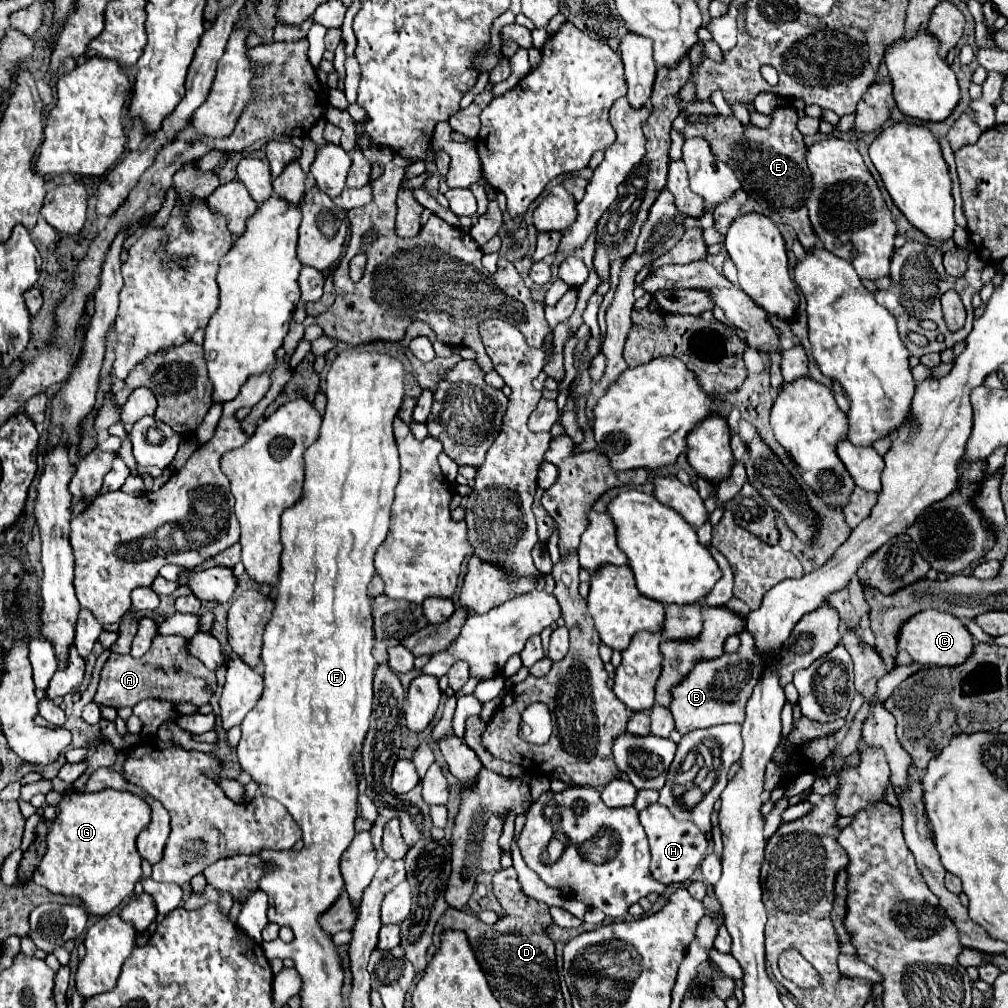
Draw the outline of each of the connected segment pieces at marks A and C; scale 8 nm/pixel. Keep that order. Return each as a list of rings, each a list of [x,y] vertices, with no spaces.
[[[156,636],[152,640],[150,650],[142,658],[132,658],[130,654],[126,656],[110,654],[110,658],[102,668],[94,702],[102,706],[112,706],[116,710],[124,706],[132,708],[146,698],[164,698],[174,704],[190,702],[194,706],[204,706],[210,702],[214,692],[216,692],[216,674],[208,670],[198,658],[186,654],[186,638]]]
[[[924,610],[908,618],[908,622],[900,626],[898,642],[900,650],[906,650],[914,662],[932,666],[956,666],[964,662],[974,648],[974,640],[966,630],[966,626],[958,618],[952,618],[952,614],[944,614],[938,610]]]

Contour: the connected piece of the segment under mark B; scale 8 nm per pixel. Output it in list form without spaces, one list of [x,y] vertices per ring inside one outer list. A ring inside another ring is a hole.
[[[746,630],[738,632],[742,646],[734,654],[724,654],[716,660],[706,660],[694,666],[694,670],[676,686],[672,688],[672,706],[670,712],[676,722],[676,730],[680,734],[688,734],[698,728],[710,728],[716,724],[728,722],[744,722],[744,706],[752,694],[756,680],[760,678],[762,664],[754,652],[754,640]],[[720,676],[728,676],[728,684],[720,680]]]

